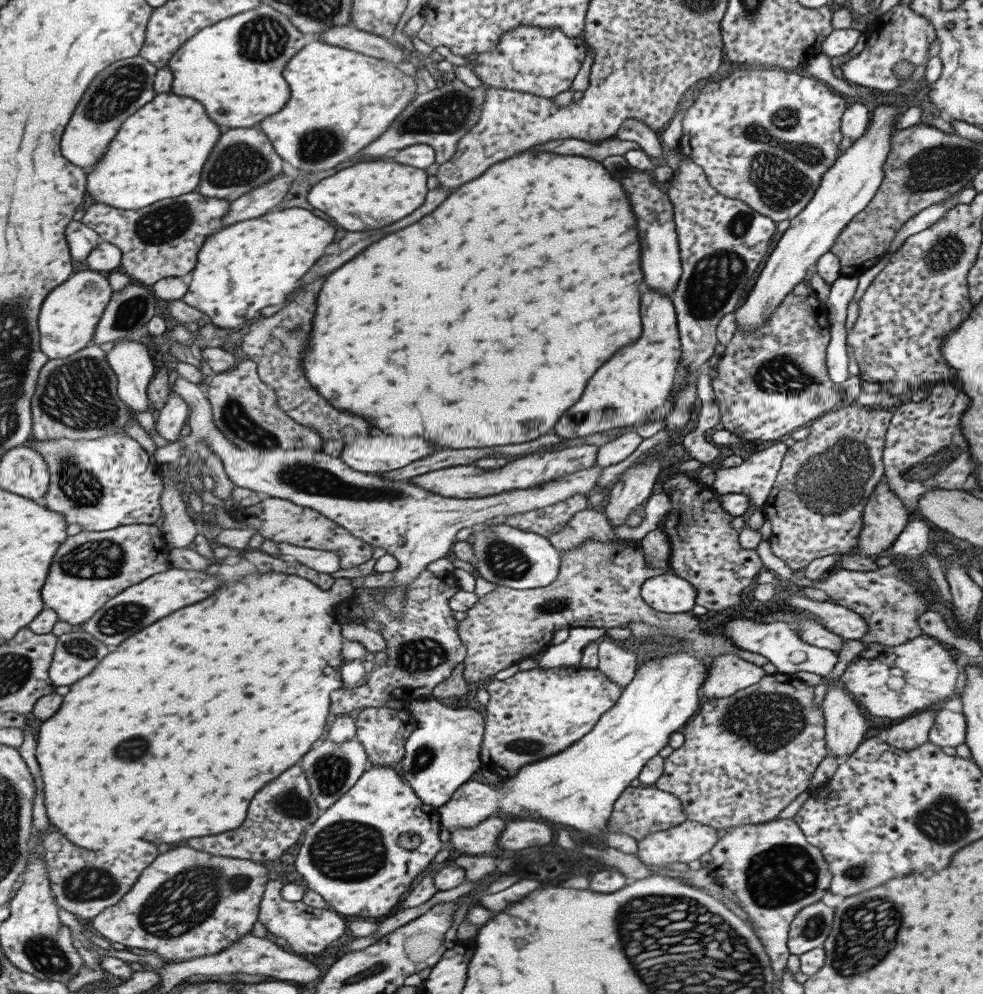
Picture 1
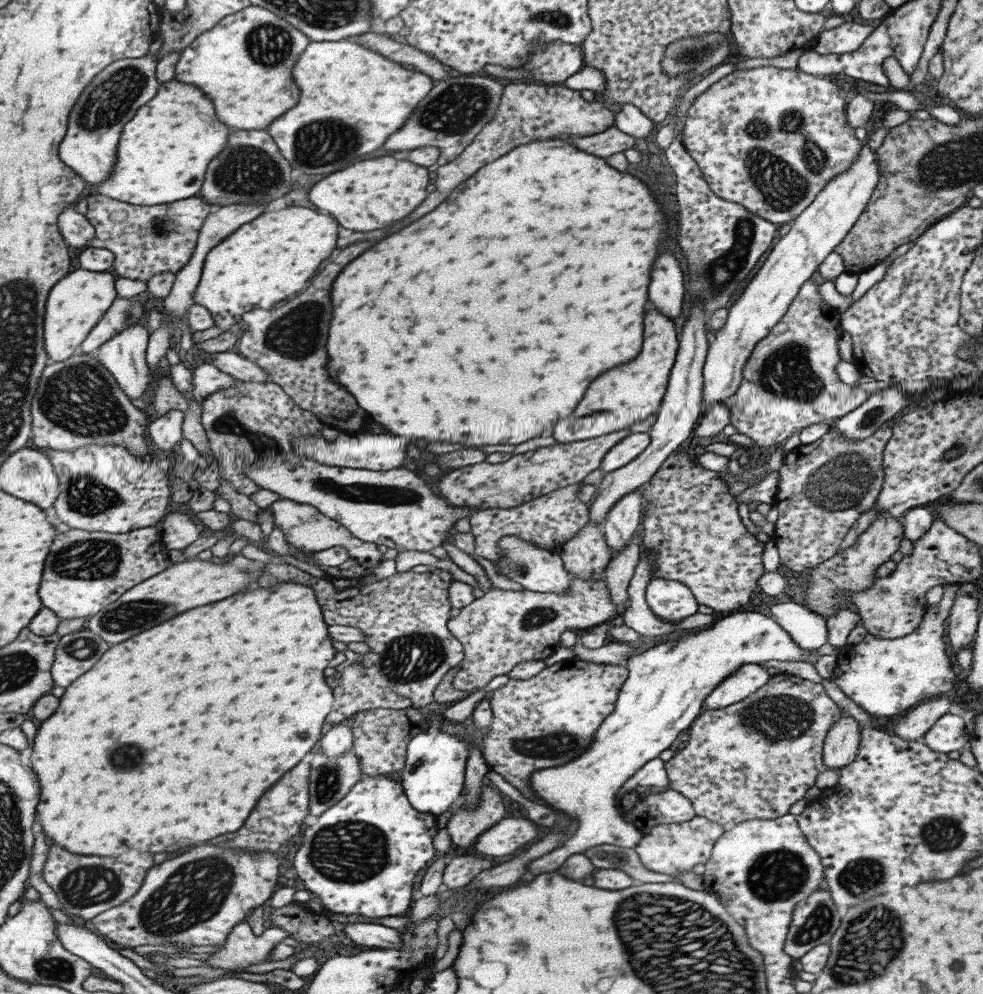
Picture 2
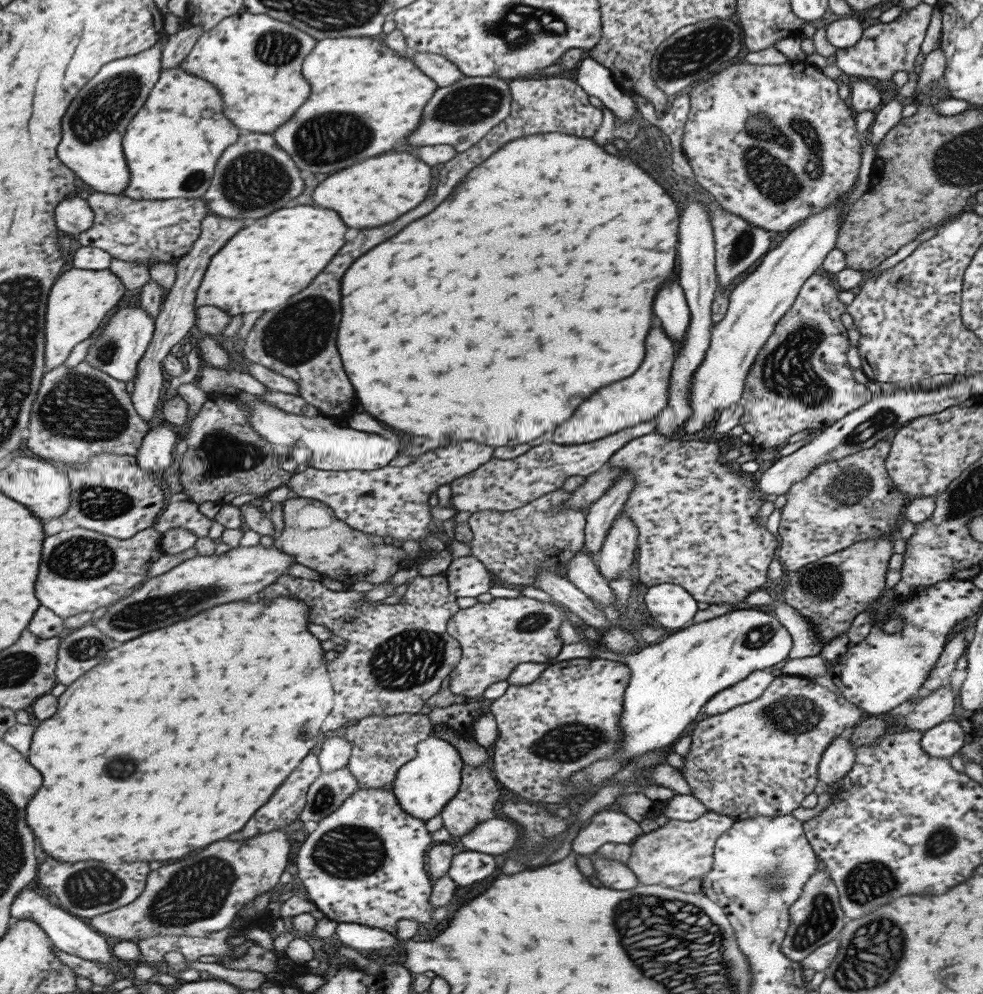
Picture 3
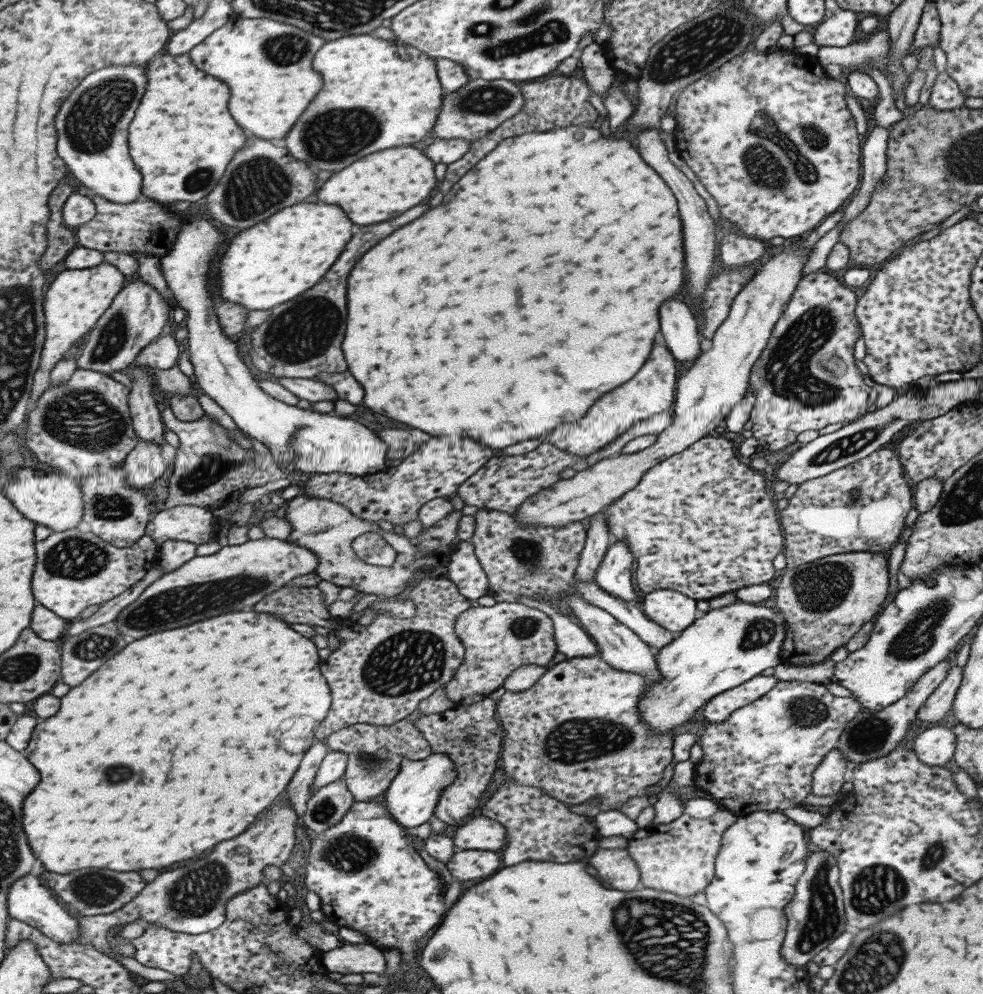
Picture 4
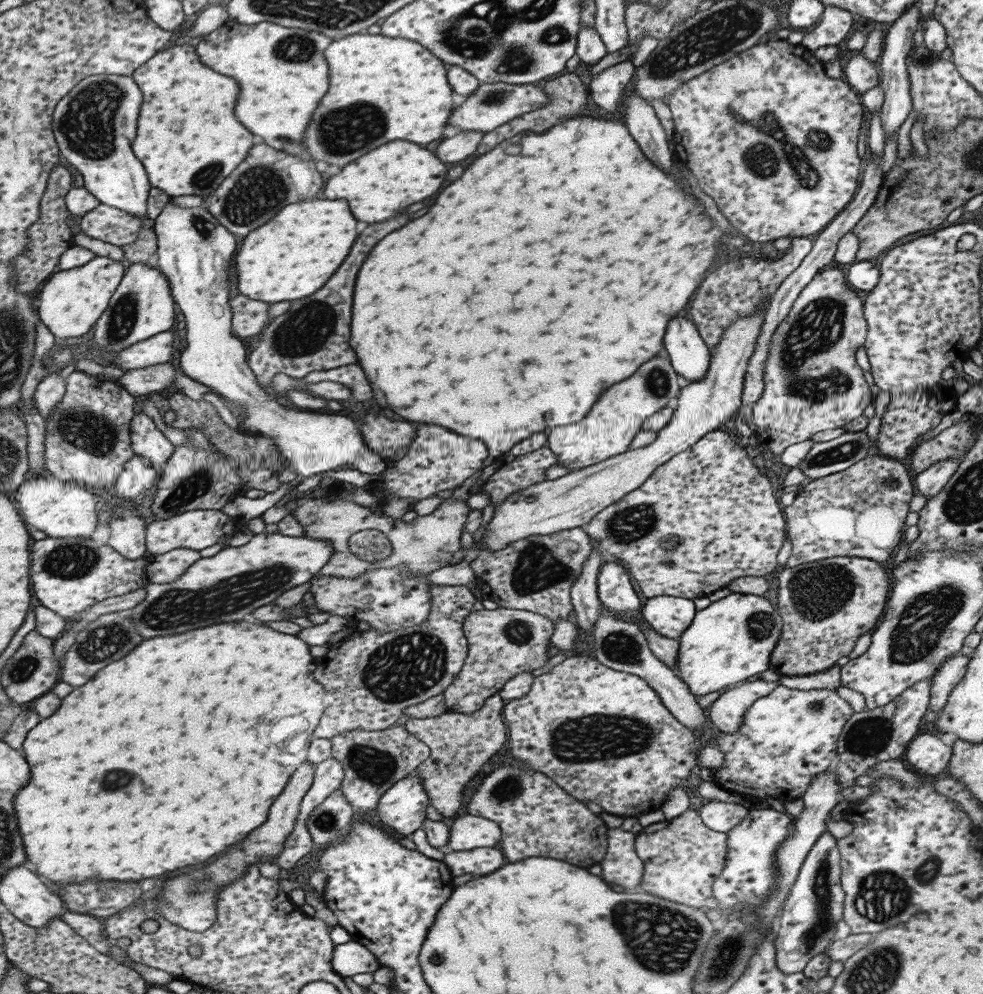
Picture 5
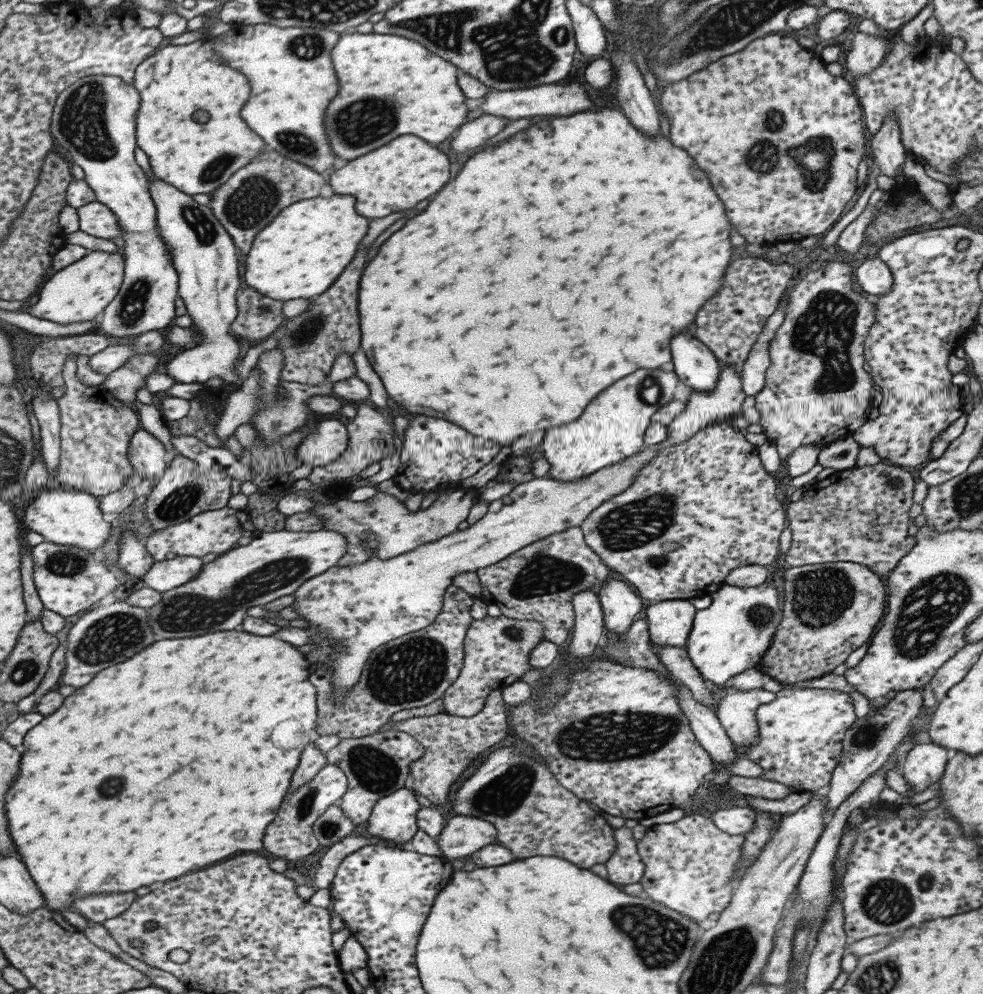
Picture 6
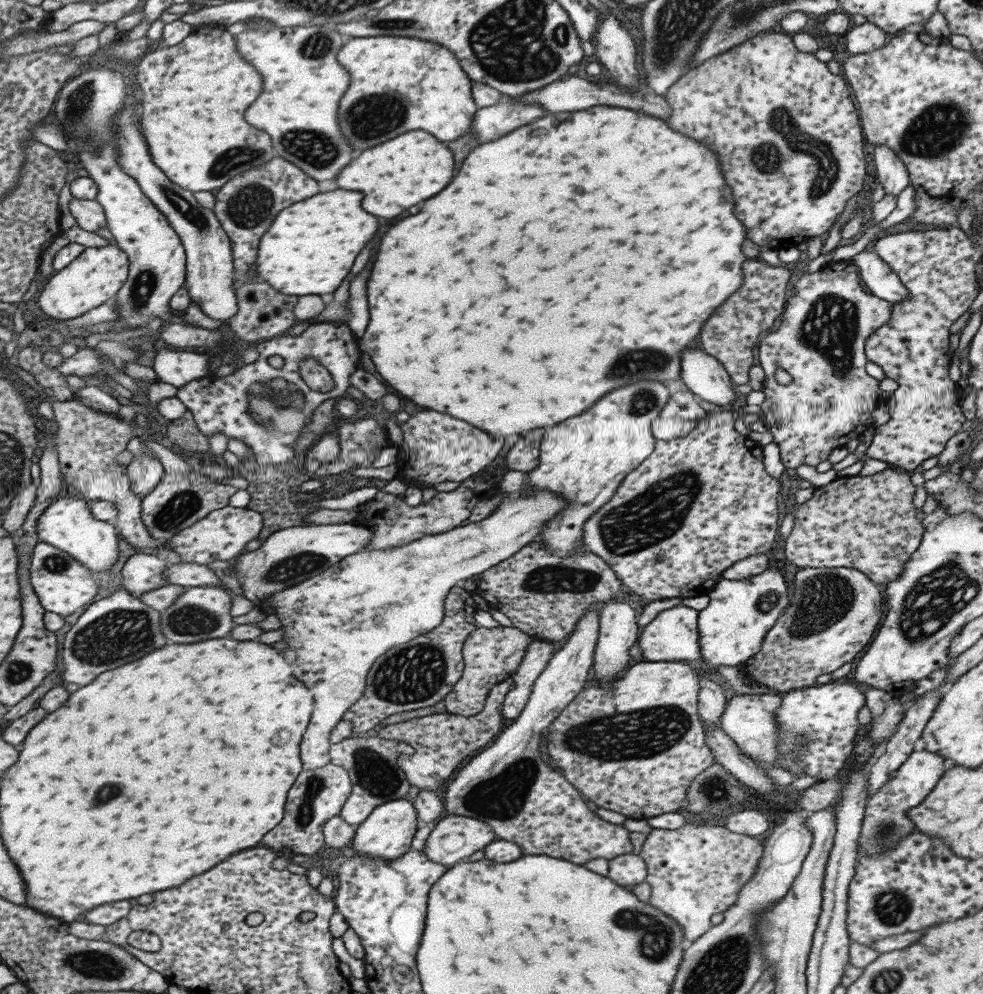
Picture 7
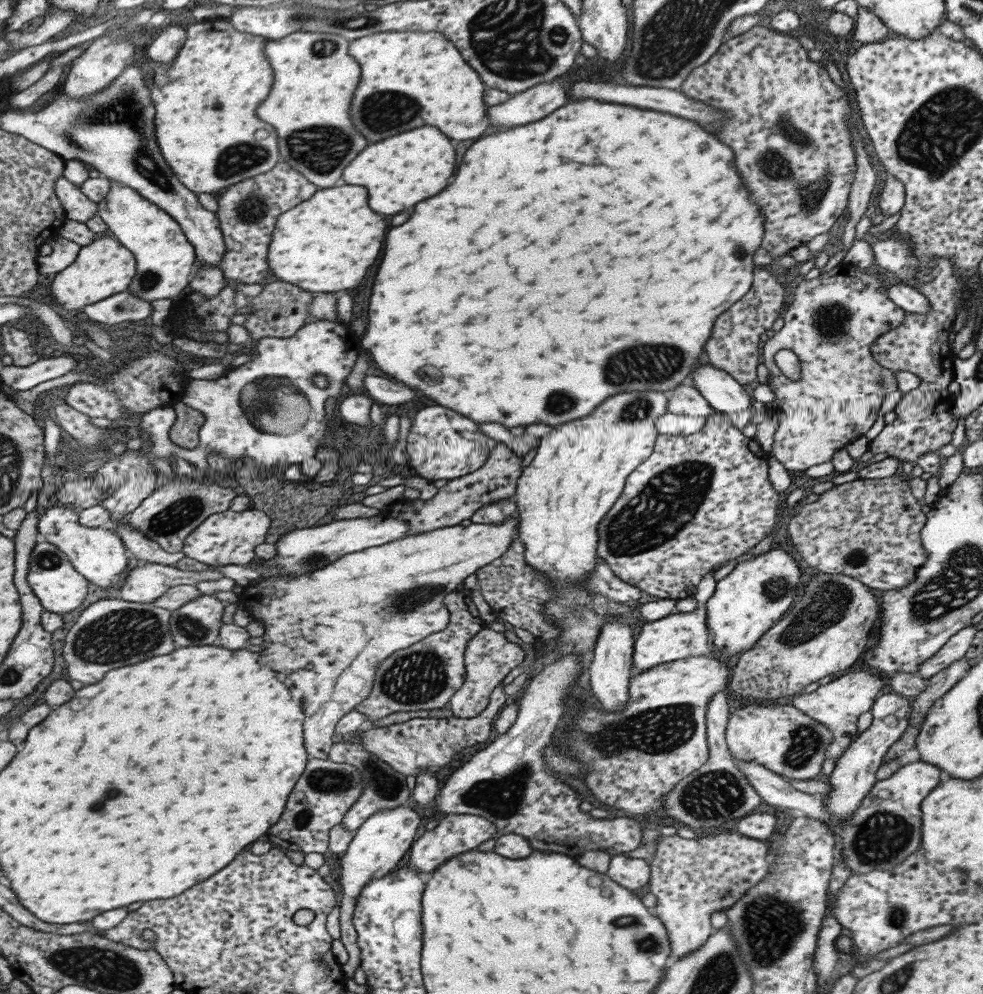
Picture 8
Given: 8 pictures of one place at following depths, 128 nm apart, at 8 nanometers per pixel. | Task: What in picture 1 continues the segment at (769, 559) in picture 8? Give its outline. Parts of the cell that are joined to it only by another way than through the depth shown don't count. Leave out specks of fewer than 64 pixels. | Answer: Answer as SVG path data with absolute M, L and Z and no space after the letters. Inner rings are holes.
M737 617L737 620L725 622L723 630L721 635L727 637L735 648L747 650L753 654L761 654L773 664L779 674L793 674L801 670L801 672L813 672L823 678L837 662L837 654L832 650L805 644L789 625L782 621L763 623L745 617ZM678 652L661 658L651 658L635 671L630 681L622 682L620 697L616 703L604 712L595 726L573 742L569 748L561 753L553 754L549 758L525 764L517 770L513 778L501 779L497 783L484 784L475 780L465 781L451 795L451 800L443 806L436 808L440 824L448 830L477 826L481 820L489 818L495 812L511 814L511 816L527 816L535 812L535 816L561 822L563 826L572 826L584 834L601 834L608 846L617 848L623 854L636 854L636 840L622 832L606 830L606 820L613 810L613 804L619 798L621 791L629 784L636 784L639 772L651 757L668 744L669 734L678 730L695 714L699 706L699 695L702 682L708 673L708 664L712 661L710 656L705 659L697 658L692 654Z

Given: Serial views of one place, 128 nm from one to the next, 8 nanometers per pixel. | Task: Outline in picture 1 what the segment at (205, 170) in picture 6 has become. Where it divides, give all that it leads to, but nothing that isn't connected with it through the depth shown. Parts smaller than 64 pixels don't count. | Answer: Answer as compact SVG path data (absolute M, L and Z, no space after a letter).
M170 91L160 92L141 106L135 116L125 118L117 138L107 146L107 154L86 176L87 196L121 210L144 206L191 192L199 184L201 166L219 138L219 128L205 116L201 104Z

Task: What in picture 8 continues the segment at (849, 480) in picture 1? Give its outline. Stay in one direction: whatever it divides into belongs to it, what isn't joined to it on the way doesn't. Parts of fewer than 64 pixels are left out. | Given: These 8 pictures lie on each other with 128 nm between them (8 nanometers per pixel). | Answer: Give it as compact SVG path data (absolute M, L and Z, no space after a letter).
M895 475L887 478L858 478L835 485L818 494L814 502L805 503L788 521L787 534L793 552L797 552L807 566L821 573L853 577L871 590L900 590L913 580L915 571L926 559L919 538L925 521L926 514L921 511L921 502L911 494L904 478Z

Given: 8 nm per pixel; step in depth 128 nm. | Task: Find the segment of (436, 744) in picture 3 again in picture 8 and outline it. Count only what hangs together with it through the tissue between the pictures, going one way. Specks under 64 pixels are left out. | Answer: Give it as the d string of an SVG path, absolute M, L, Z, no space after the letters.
M410 803L381 810L366 818L359 828L354 830L354 835L347 845L346 851L340 859L341 870L338 883L343 891L339 907L340 939L348 954L348 959L342 965L345 978L351 978L353 971L359 965L360 950L357 946L357 935L351 924L351 915L355 898L360 893L361 887L369 880L383 878L385 874L395 869L397 862L403 858L403 854L410 850L412 842L417 836L420 826L421 813Z

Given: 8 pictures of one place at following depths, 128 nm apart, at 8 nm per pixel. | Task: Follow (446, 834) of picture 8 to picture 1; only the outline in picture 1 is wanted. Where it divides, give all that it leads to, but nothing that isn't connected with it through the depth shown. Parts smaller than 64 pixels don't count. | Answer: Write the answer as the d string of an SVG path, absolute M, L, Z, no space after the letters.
M515 820L509 822L500 832L501 838L496 842L501 850L523 850L529 846L543 846L551 840L551 828L539 822Z

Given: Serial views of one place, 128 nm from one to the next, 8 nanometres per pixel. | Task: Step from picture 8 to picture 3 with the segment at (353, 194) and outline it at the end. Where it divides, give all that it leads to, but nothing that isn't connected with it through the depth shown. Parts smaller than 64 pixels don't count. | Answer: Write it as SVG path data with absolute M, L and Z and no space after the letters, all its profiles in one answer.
M313 206L281 208L255 220L211 256L197 288L194 306L214 306L229 317L275 308L303 290L325 268L329 258L343 246L345 230L345 224L341 224L333 210Z

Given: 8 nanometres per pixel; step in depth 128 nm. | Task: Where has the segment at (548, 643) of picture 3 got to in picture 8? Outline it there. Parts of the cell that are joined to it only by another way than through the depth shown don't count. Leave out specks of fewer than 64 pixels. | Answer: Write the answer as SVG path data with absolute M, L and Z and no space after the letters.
M487 626L482 627L467 642L464 650L464 679L461 686L449 697L448 707L453 717L473 718L488 703L491 691L503 680L504 676L525 658L521 646L505 639L503 633L495 632Z

